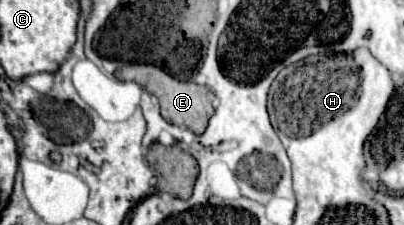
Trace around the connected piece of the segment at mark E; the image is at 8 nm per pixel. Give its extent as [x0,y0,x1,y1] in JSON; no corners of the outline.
[114,62,214,134]

